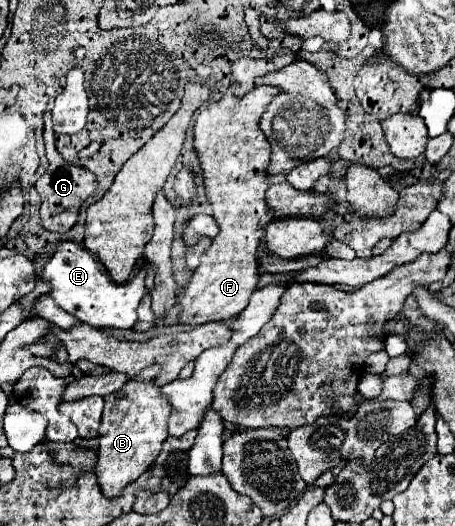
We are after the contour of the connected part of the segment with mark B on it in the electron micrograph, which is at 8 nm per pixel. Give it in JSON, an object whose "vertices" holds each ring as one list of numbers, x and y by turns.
{"vertices":[[158,364,146,368,138,378,128,380,118,392,104,396,104,414,98,428,98,466,96,478,102,494,106,498,116,498,122,490,144,474,158,458,162,442,168,438,168,416,170,404,160,394,160,388,154,384,154,376,160,372]]}

